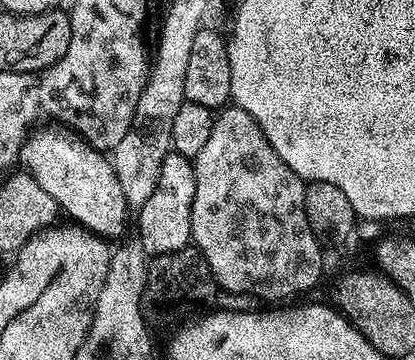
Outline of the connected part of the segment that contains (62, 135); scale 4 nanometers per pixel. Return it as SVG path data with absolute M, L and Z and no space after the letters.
M46 127L31 136L22 147L31 177L56 199L59 210L66 213L71 222L83 229L97 233L99 237L115 239L126 229L126 216L132 213L126 204L126 196L120 187L120 179L114 174L114 162L103 150L94 149L73 129Z

